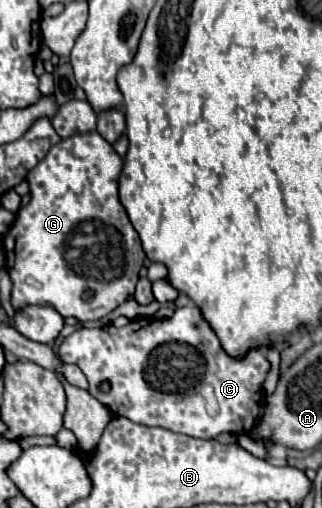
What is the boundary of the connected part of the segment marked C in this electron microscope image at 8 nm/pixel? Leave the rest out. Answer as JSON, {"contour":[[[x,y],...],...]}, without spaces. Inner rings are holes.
{"contour":[[[178,307],[170,319],[132,319],[126,327],[120,329],[114,325],[106,325],[102,329],[80,327],[60,345],[60,359],[82,369],[90,383],[90,395],[94,395],[112,413],[138,425],[162,427],[200,439],[212,439],[220,433],[248,433],[260,417],[264,399],[262,383],[270,373],[270,361],[256,347],[248,349],[244,357],[228,355],[220,347],[218,335],[212,331],[204,315],[200,315],[198,307]],[[102,383],[110,385],[108,393],[100,391]]]}

